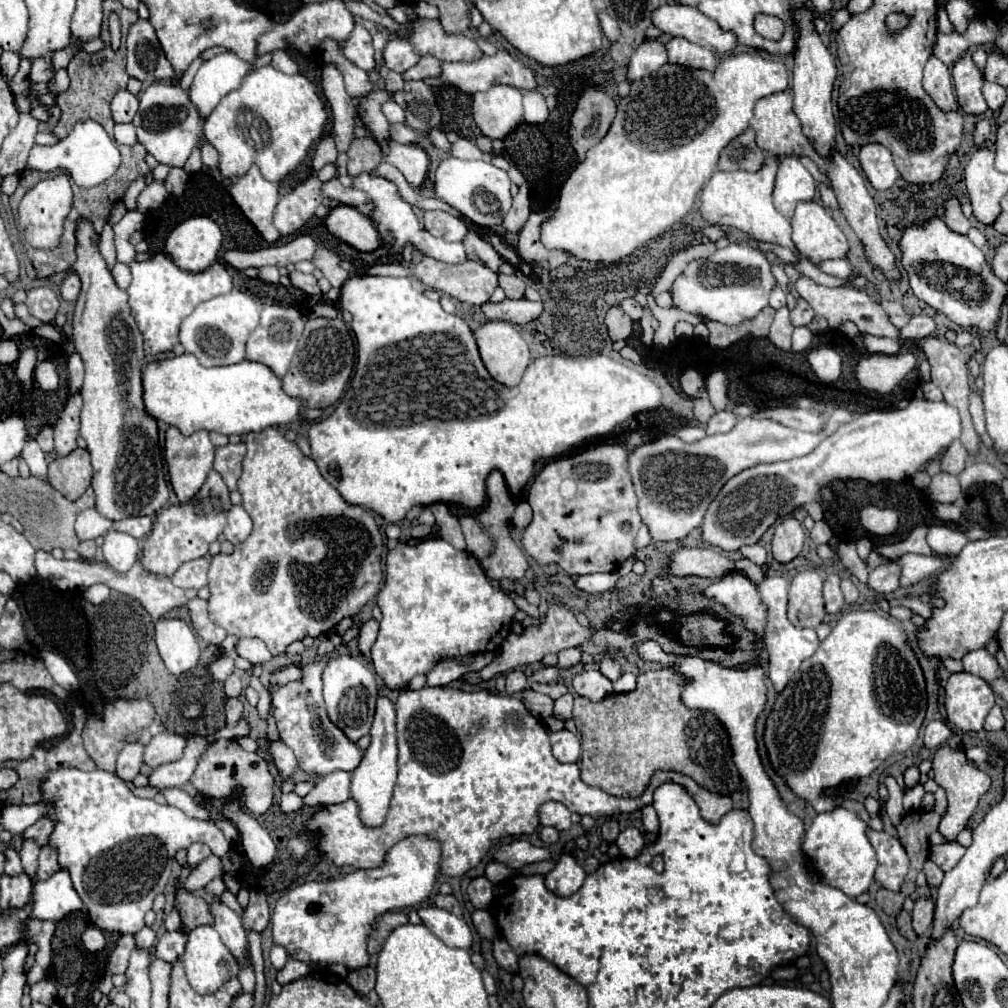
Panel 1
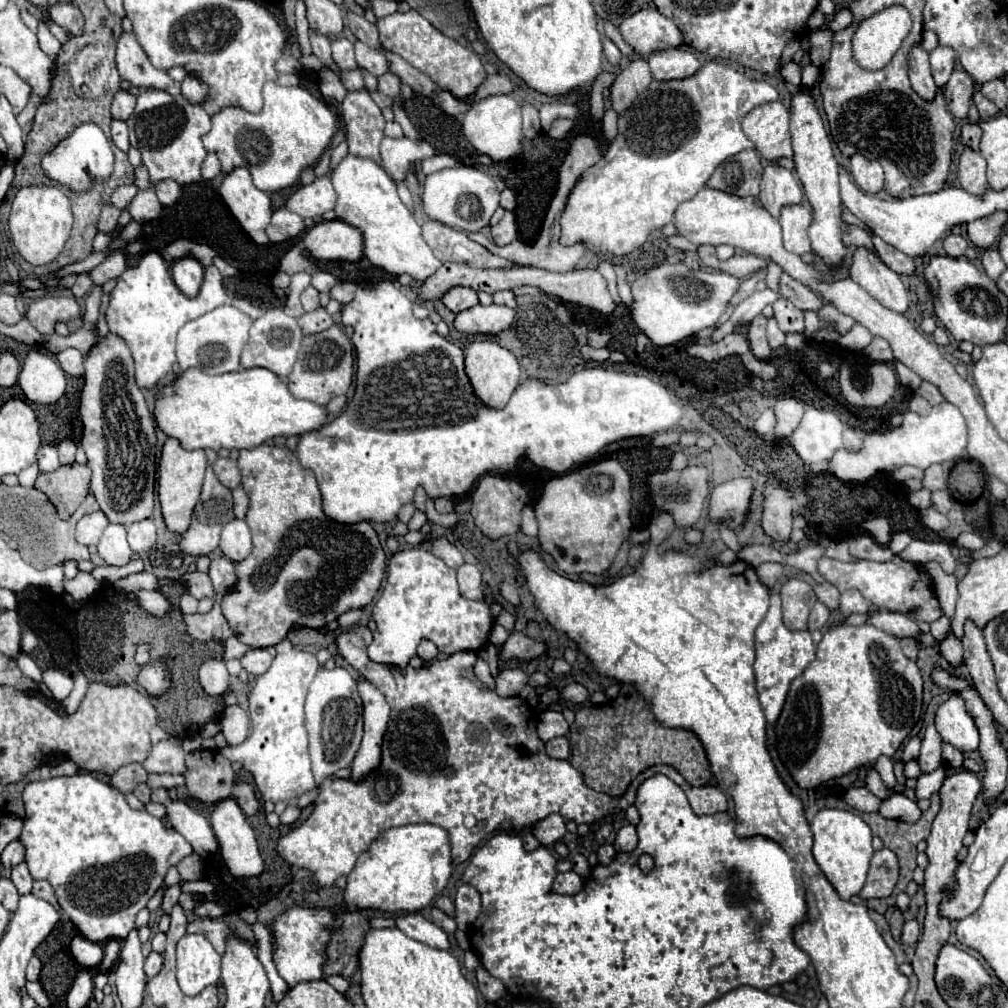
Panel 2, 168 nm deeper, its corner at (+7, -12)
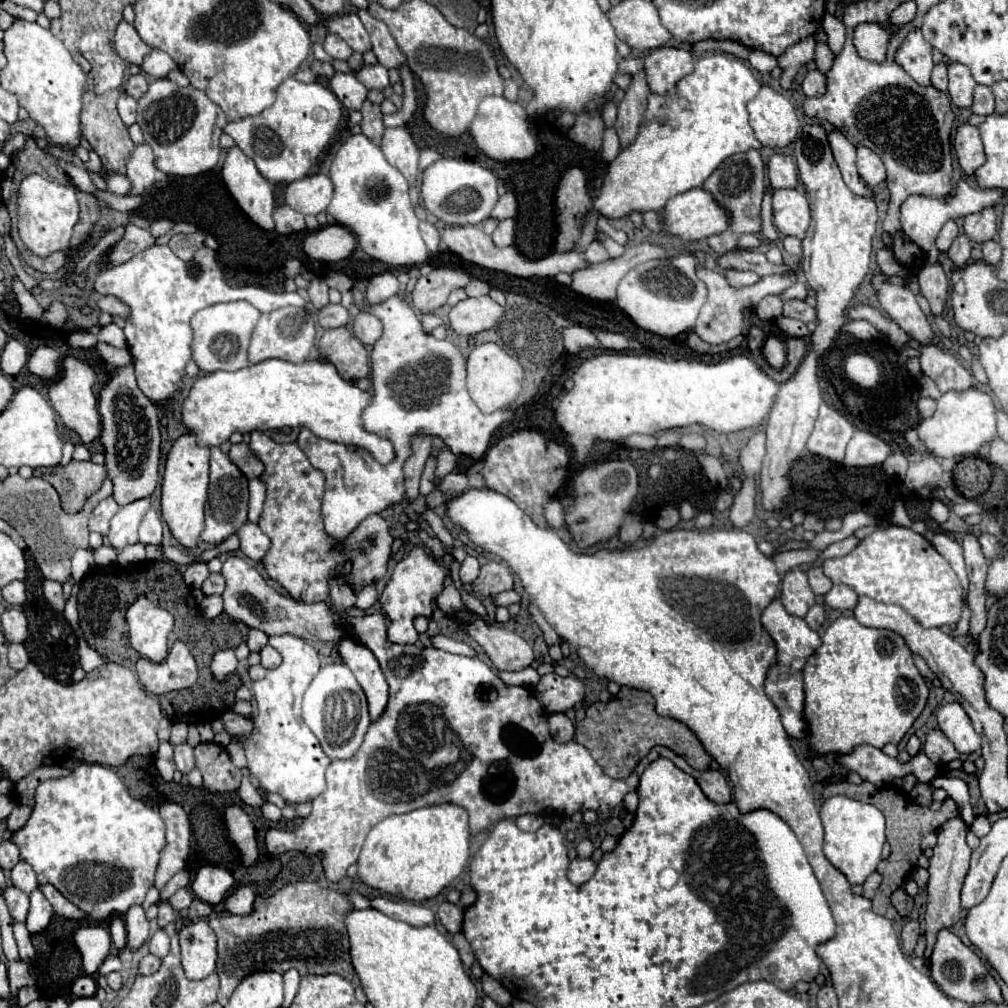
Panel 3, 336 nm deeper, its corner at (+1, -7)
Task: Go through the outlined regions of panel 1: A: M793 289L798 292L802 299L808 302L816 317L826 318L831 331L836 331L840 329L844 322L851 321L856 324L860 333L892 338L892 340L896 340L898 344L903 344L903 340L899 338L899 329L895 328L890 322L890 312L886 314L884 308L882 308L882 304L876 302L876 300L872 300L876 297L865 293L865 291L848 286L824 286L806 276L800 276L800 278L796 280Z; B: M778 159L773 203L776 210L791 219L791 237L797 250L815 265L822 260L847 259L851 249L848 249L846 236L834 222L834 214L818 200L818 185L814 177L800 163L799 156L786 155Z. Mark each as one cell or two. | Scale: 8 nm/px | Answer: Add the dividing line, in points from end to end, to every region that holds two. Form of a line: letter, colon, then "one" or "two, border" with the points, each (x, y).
A: one
B: two, border (816, 198), (799, 201), (792, 211), (791, 218)

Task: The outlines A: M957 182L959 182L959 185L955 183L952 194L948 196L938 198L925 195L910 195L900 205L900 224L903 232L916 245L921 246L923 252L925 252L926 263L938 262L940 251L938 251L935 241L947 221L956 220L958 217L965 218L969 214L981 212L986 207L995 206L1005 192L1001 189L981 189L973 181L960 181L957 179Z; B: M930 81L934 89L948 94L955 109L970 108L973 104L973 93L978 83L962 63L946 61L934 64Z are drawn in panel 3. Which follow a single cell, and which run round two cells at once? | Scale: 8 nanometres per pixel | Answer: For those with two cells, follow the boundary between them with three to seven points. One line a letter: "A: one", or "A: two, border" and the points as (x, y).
A: one
B: two, border (946, 62), (946, 77), (946, 91)

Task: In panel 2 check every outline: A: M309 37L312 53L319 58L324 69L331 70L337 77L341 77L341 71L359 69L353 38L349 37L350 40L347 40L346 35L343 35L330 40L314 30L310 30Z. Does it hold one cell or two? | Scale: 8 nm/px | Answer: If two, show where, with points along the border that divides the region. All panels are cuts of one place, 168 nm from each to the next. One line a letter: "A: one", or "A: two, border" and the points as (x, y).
A: two, border (331, 40), (329, 49), (332, 60), (342, 70)

